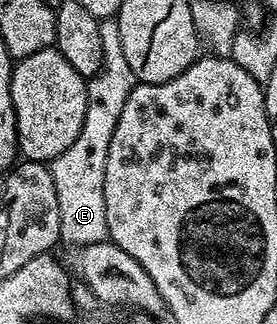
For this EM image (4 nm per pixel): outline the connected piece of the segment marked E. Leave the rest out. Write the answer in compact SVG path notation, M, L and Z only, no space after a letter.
M102 20L101 34L105 58L100 71L87 81L87 115L83 119L83 131L79 131L79 139L49 165L51 179L55 179L55 195L59 195L61 241L76 247L94 245L109 236L107 199L103 199L107 151L111 147L111 135L115 135L115 123L119 123L119 115L123 115L123 103L127 103L127 95L139 84L135 71L131 71L123 55L116 20Z

